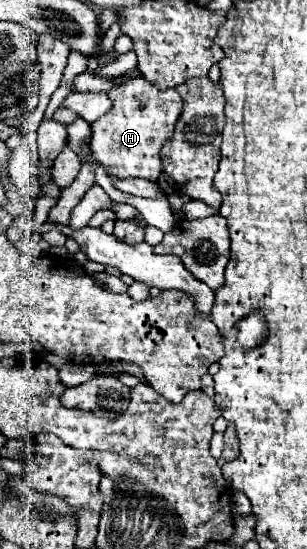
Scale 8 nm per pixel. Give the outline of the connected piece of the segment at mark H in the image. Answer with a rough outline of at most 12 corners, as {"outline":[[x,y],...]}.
{"outline":[[142,76],[112,88],[90,124],[114,180],[162,174],[184,100]]}

